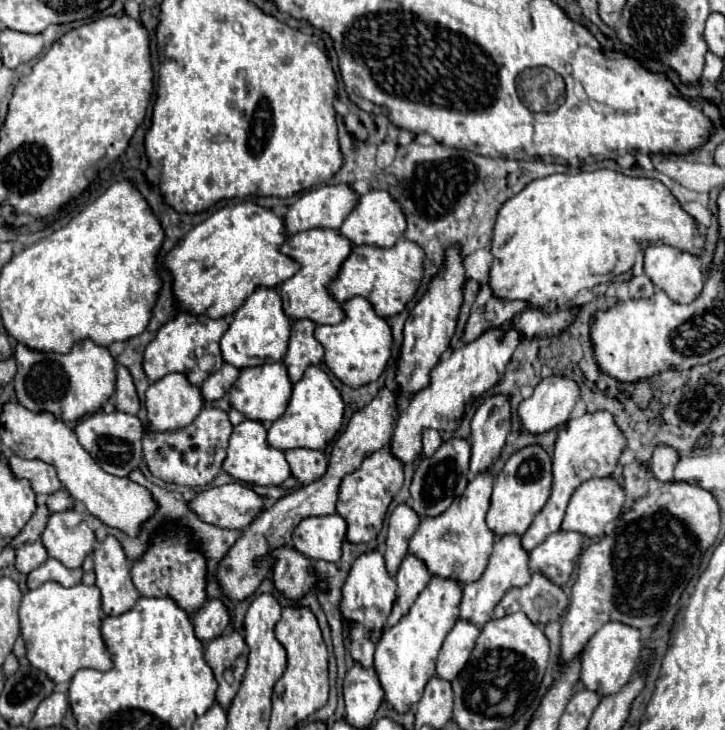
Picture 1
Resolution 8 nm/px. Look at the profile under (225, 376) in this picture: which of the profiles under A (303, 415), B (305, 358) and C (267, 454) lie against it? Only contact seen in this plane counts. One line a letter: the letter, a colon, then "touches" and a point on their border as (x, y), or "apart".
A: apart
B: apart
C: apart

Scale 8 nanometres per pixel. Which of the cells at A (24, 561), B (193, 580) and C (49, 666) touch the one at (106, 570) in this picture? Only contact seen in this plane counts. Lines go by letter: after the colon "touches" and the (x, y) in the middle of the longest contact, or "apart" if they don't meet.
A: apart
B: touches (132, 580)
C: touches (100, 598)

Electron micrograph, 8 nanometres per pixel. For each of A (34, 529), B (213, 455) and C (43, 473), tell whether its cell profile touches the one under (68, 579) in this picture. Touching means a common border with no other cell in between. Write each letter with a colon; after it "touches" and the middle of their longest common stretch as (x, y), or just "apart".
A: apart
B: apart
C: apart

